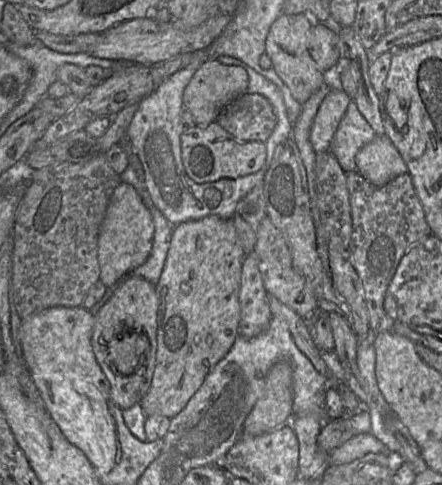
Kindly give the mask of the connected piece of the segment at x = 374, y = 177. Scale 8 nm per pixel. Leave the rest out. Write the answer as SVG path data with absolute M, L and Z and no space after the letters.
M376 135L355 157L357 172L376 187L386 185L408 168L391 139Z

